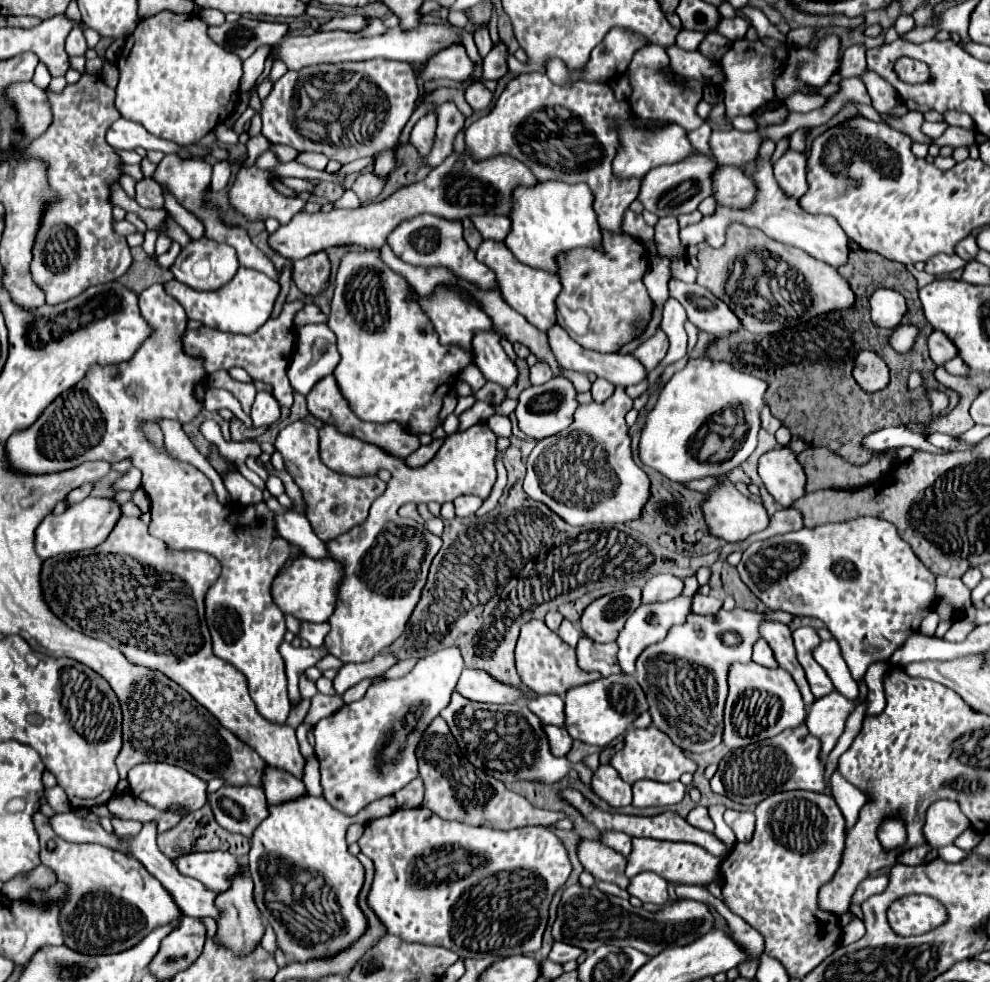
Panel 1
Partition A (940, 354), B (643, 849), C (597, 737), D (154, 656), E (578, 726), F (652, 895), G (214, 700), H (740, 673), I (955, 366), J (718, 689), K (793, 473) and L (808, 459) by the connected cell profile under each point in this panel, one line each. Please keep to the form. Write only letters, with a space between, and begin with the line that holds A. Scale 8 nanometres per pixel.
A
B
C E
D G
F
H
I
J
K
L

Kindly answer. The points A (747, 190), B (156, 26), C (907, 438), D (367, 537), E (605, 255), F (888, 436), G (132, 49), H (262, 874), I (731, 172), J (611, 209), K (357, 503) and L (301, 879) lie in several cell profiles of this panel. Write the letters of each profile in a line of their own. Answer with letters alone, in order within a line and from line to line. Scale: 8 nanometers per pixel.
A I
B G
C F
D
E
H L
J
K

